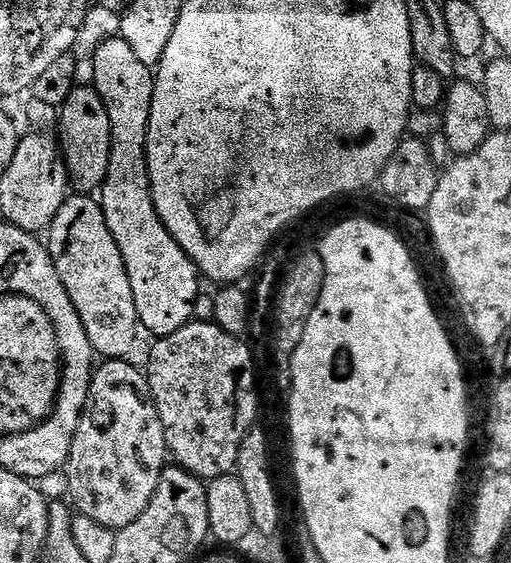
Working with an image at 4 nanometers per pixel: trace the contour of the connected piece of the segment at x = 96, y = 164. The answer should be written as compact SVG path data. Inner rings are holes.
M83 91L79 104L63 104L59 110L59 145L65 168L74 191L89 196L100 191L111 160L111 120L103 100L94 93Z

